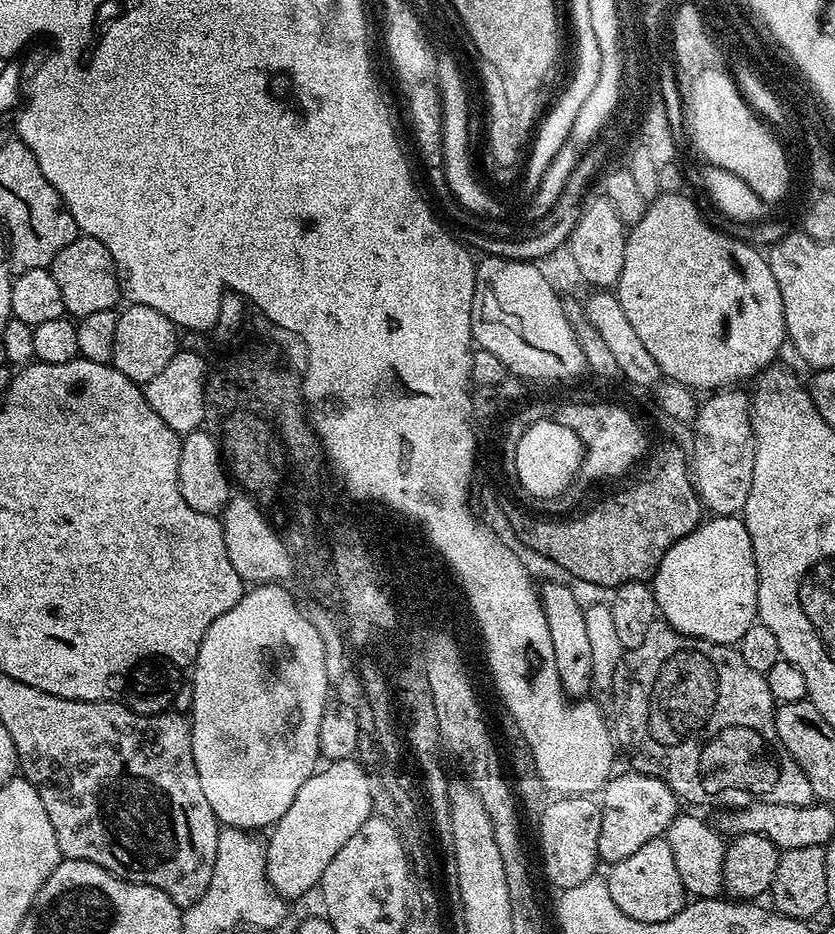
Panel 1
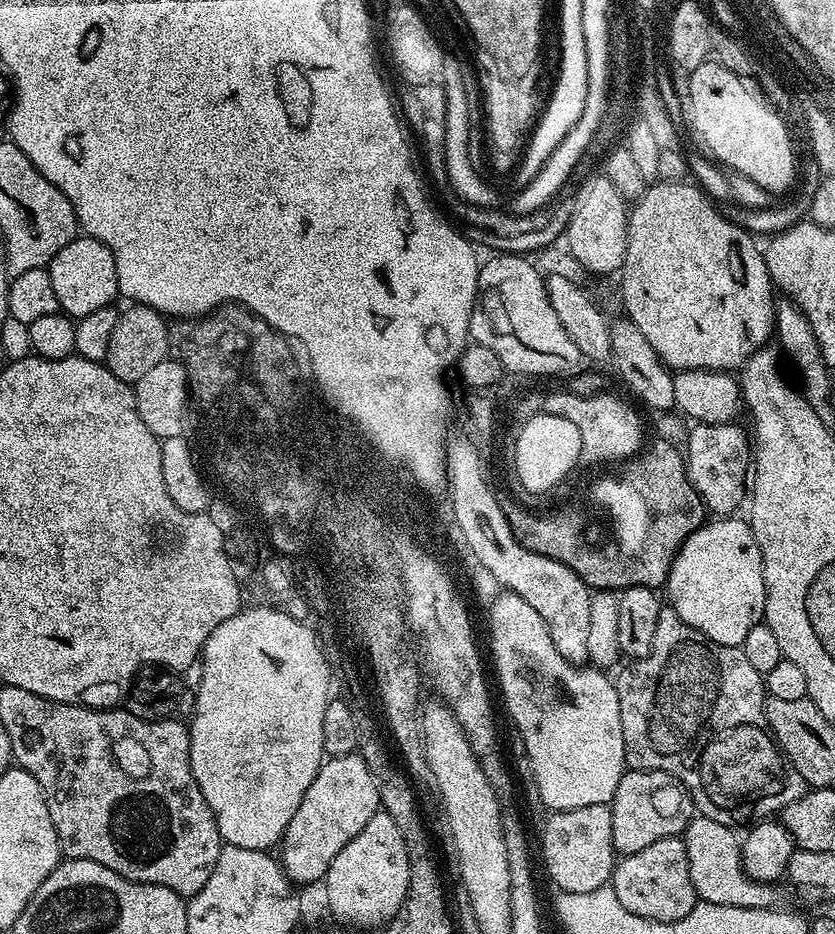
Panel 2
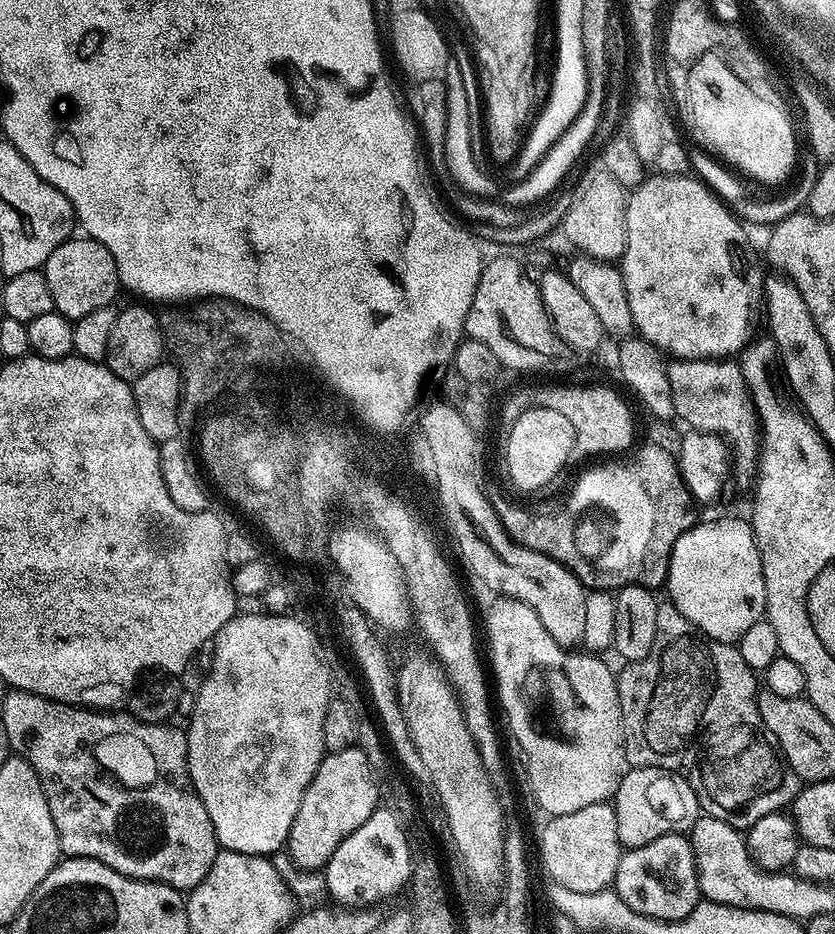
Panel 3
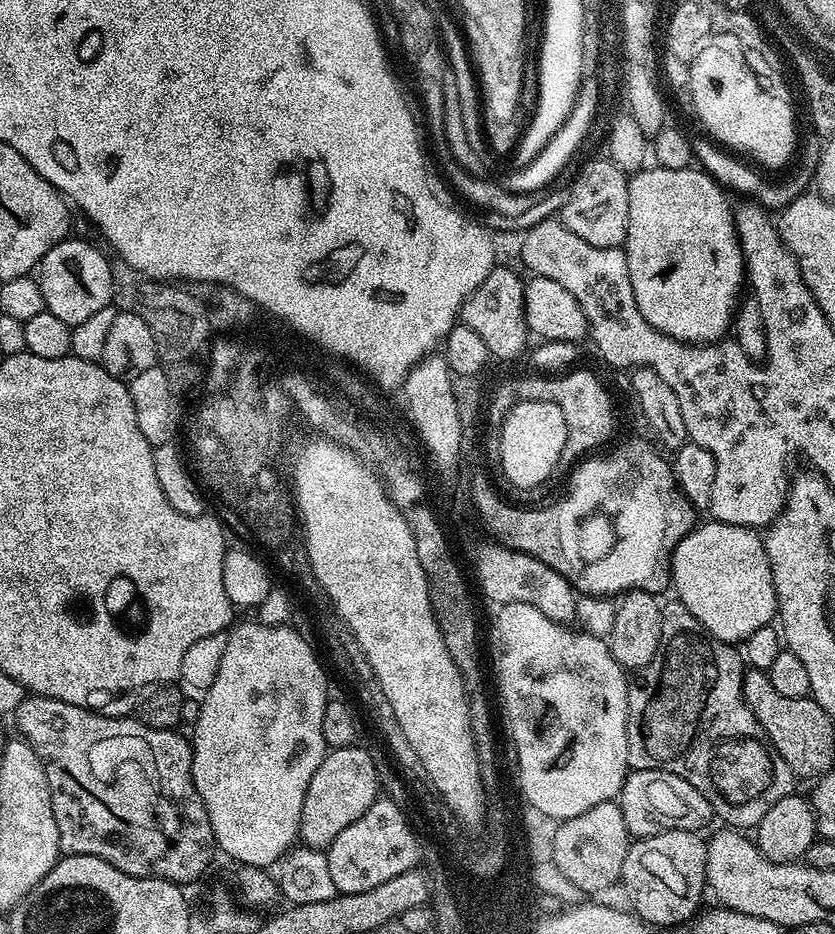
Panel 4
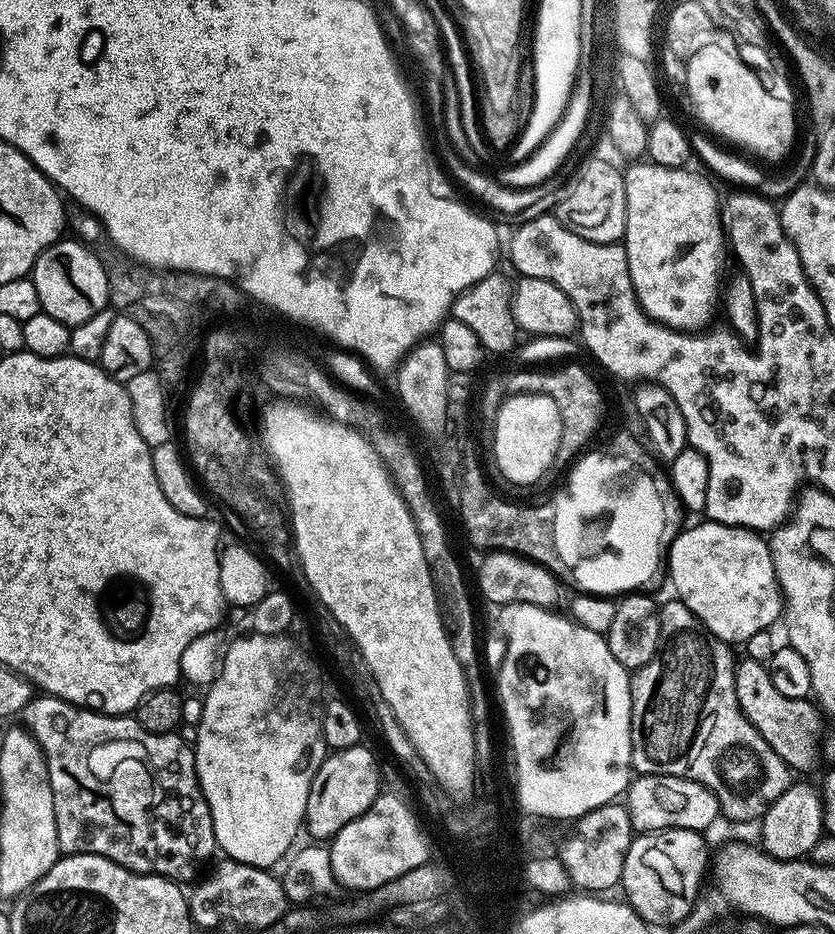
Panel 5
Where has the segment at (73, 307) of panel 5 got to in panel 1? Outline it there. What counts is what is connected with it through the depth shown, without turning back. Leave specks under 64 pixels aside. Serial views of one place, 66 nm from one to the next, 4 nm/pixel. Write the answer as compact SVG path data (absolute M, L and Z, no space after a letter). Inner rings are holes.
M77 235L70 246L63 248L50 265L54 282L62 293L64 311L69 317L79 318L86 314L98 314L98 310L113 311L116 303L122 300L120 280L116 277L116 264L110 258L110 250L98 242L98 238Z

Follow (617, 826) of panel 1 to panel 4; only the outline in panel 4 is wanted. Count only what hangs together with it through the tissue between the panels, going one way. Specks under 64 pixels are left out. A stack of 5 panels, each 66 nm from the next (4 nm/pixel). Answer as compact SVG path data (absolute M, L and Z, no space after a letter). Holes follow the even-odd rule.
M632 770L624 779L624 785L618 793L618 803L622 810L622 818L626 818L626 830L629 837L643 838L662 834L663 832L696 832L707 822L713 819L714 809L708 803L707 796L696 785L683 780L678 774L658 770Z

